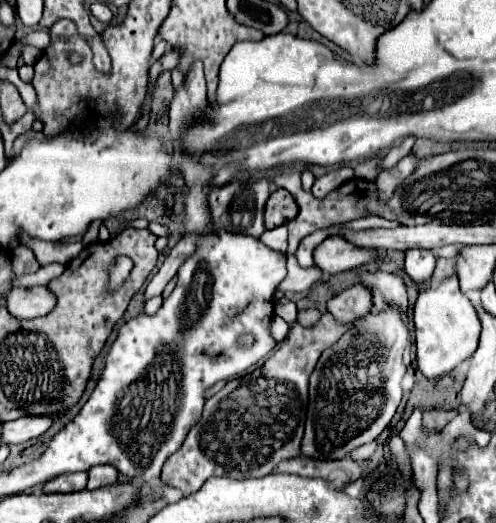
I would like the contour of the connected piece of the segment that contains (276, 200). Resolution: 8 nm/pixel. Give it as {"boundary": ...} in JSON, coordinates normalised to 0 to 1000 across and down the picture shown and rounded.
{"boundary":[[[556,361],[536,388],[536,419],[532,419],[536,438],[573,430],[589,415],[597,415],[597,407],[601,407],[601,392],[593,377],[577,361]]]}

